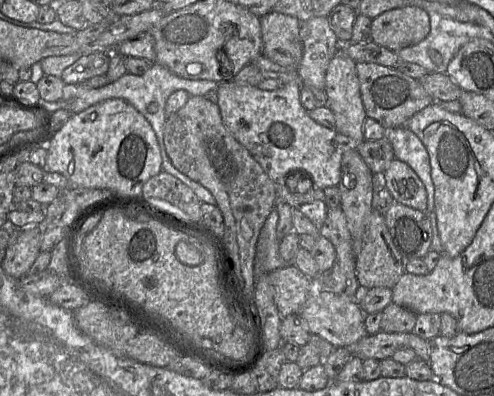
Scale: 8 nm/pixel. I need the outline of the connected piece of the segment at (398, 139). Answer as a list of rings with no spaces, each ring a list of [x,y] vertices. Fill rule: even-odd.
[[[406,127],[388,129],[385,138],[391,143],[396,159],[410,166],[421,179],[427,192],[427,215],[434,213],[435,187],[431,178],[429,154],[419,137]]]

